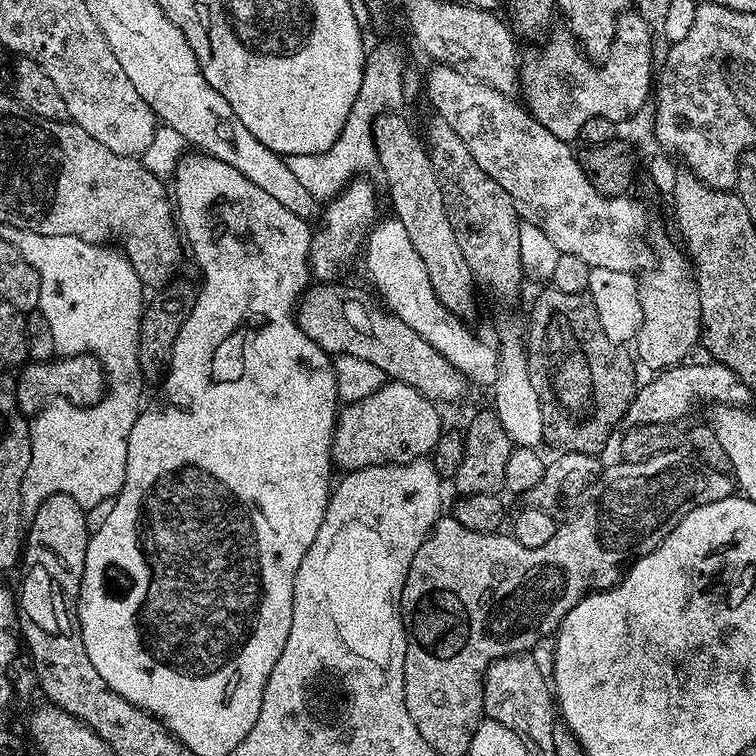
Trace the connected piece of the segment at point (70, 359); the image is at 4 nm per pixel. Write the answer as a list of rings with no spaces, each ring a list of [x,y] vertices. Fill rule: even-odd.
[[[60,356],[43,362],[28,362],[15,377],[16,405],[25,414],[35,414],[50,400],[68,400],[71,404],[97,404],[106,394],[104,367],[94,356]]]

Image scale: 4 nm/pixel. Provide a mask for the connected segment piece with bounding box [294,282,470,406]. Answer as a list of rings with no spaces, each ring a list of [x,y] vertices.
[[[348,282],[339,284],[313,283],[298,301],[294,312],[297,326],[324,352],[333,357],[354,356],[378,366],[389,381],[418,390],[437,405],[452,404],[470,389],[470,381],[459,372],[422,334],[414,334],[402,318],[398,318],[378,303],[371,291],[351,288]]]

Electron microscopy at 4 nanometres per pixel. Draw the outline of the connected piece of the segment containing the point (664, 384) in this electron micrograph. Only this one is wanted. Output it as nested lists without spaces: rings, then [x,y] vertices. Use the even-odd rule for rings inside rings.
[[[685,362],[675,368],[666,368],[667,376],[657,380],[652,387],[644,389],[639,400],[630,402],[628,412],[624,415],[625,425],[637,428],[646,424],[676,424],[683,416],[695,410],[696,404],[705,400],[708,406],[726,404],[729,406],[748,406],[752,400],[753,389],[743,384],[726,366],[715,362],[692,364]]]

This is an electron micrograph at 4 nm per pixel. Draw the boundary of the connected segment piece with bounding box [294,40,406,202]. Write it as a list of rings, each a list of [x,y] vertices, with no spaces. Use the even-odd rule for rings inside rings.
[[[384,40],[367,49],[364,58],[362,86],[358,90],[358,98],[346,118],[346,126],[342,126],[342,134],[330,146],[330,150],[318,154],[298,154],[294,157],[294,167],[298,174],[298,182],[314,194],[321,202],[328,202],[361,174],[368,174],[371,168],[377,167],[376,142],[373,124],[389,110],[396,110],[399,104],[405,103],[404,73],[406,65],[400,57],[400,48],[392,40]]]

